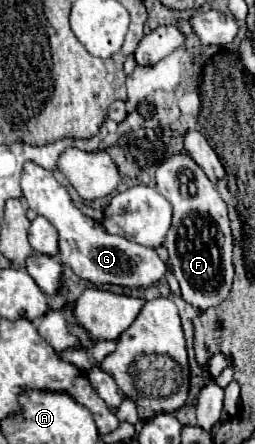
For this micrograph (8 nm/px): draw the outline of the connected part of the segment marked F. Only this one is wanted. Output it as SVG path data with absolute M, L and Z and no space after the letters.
M176 154L176 156L168 158L156 170L156 184L158 184L160 194L174 208L172 226L168 230L168 236L166 236L166 248L168 248L174 276L180 282L182 298L198 310L208 310L210 306L218 306L222 300L228 298L230 286L234 280L234 238L232 238L226 202L222 200L216 186L206 178L202 168L188 154Z

